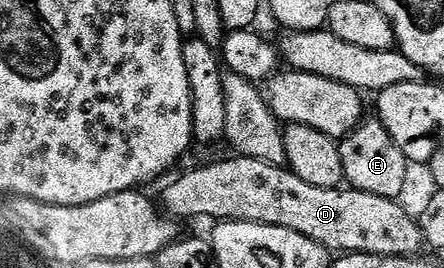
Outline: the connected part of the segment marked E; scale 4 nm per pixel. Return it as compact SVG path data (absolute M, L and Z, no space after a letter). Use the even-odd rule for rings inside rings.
M364 117L358 128L339 142L339 151L343 177L350 189L370 192L372 196L402 199L403 189L407 186L409 163L405 152L393 144L389 132L385 132L385 124L381 124L378 117Z

